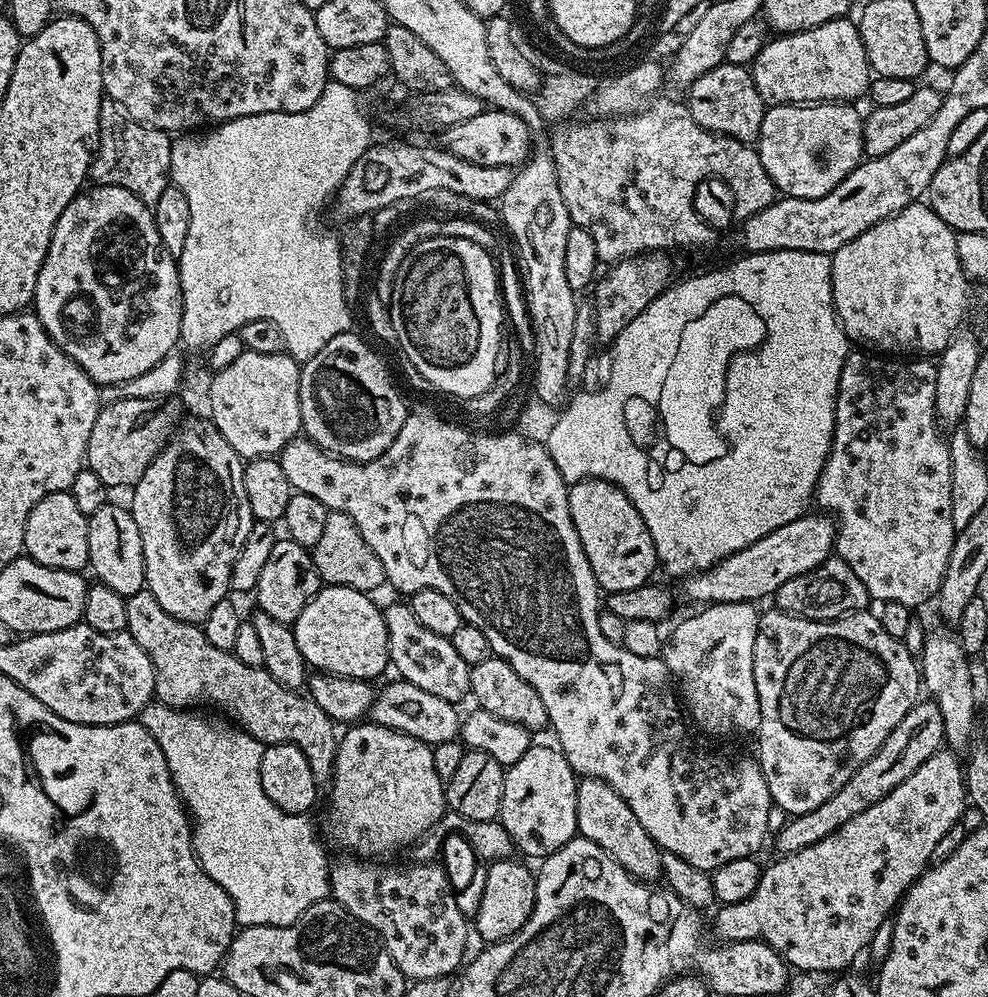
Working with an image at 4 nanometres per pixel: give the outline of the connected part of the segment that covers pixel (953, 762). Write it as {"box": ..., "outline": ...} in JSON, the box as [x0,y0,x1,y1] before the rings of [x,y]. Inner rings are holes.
{"box":[715,750,966,974],"outline":[[[941,750],[934,753],[930,758],[926,758],[926,762],[922,762],[922,766],[918,766],[918,770],[914,770],[914,774],[910,774],[910,778],[906,778],[906,782],[902,782],[902,786],[894,786],[894,790],[890,790],[890,794],[886,794],[886,798],[882,798],[882,802],[870,806],[870,810],[862,810],[862,814],[854,814],[854,818],[850,818],[850,822],[846,822],[846,826],[838,826],[838,830],[834,830],[834,834],[822,838],[822,842],[814,842],[814,846],[806,846],[806,850],[789,852],[776,858],[780,860],[774,861],[769,868],[765,867],[761,871],[758,886],[754,890],[754,894],[750,894],[750,898],[746,898],[742,902],[717,907],[715,909],[715,912],[717,911],[716,932],[721,936],[719,939],[724,942],[761,940],[762,943],[769,944],[782,957],[789,969],[796,972],[840,974],[851,969],[848,967],[859,958],[860,951],[863,953],[869,947],[871,938],[873,938],[874,932],[878,930],[878,926],[884,920],[889,919],[890,913],[897,907],[898,901],[903,899],[904,893],[916,883],[916,879],[933,863],[932,855],[938,842],[946,838],[949,830],[955,824],[963,821],[965,807],[966,793],[964,791],[964,769],[961,757],[951,750]]]}

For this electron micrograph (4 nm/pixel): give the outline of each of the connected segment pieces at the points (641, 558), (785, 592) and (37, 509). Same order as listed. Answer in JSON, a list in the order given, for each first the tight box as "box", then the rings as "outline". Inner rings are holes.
[{"box":[568,480,658,593],"outline":[[[580,480],[569,487],[568,501],[570,502],[570,518],[574,522],[574,530],[578,530],[578,538],[590,562],[590,570],[594,570],[597,585],[605,593],[634,590],[653,579],[652,571],[658,568],[658,561],[656,547],[650,538],[650,530],[646,530],[646,522],[642,522],[642,514],[638,514],[634,502],[626,498],[626,494],[618,485],[605,480]]]},{"box":[774,558,870,620],"outline":[[[830,558],[822,562],[814,570],[806,574],[798,574],[798,578],[790,578],[790,582],[782,582],[774,597],[775,607],[791,616],[804,616],[807,620],[837,620],[840,616],[848,616],[851,612],[862,612],[869,607],[870,597],[866,586],[862,586],[862,578],[846,566],[839,558]]]},{"box":[24,491,89,573],"outline":[[[71,491],[46,494],[46,498],[30,510],[24,531],[24,552],[31,560],[54,570],[83,573],[88,568],[89,550],[88,517],[78,510]]]}]

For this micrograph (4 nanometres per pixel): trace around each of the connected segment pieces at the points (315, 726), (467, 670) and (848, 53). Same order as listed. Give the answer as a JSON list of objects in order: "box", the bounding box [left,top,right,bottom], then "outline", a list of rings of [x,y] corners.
[{"box":[126,590,340,786],"outline":[[[147,590],[129,596],[126,599],[126,630],[146,650],[150,662],[154,666],[154,686],[156,687],[155,699],[161,704],[167,704],[169,708],[177,710],[187,709],[187,704],[196,704],[199,700],[205,700],[208,704],[217,704],[225,708],[230,715],[236,716],[236,720],[243,731],[249,732],[253,738],[260,740],[266,746],[269,744],[293,744],[306,754],[306,762],[310,762],[310,771],[313,772],[317,785],[328,786],[332,783],[332,771],[336,761],[336,751],[340,745],[338,739],[338,725],[335,720],[322,710],[307,695],[290,690],[274,678],[263,666],[246,666],[242,658],[238,658],[233,652],[218,650],[218,646],[206,639],[203,627],[191,624],[185,620],[174,618],[158,606],[154,594]]]},{"box":[383,603,472,705],"outline":[[[411,603],[392,604],[383,609],[383,614],[388,631],[388,659],[394,672],[396,668],[395,675],[437,698],[446,698],[446,702],[451,704],[459,705],[460,700],[464,699],[467,701],[472,690],[472,669],[469,664],[462,662],[451,639],[442,634],[434,634],[434,630],[426,630],[426,626],[418,622]]]},{"box":[750,18,874,105],"outline":[[[848,18],[831,20],[805,32],[786,32],[769,39],[750,65],[754,86],[758,86],[758,94],[765,105],[856,102],[859,96],[863,97],[874,79],[874,73],[866,58],[866,46],[862,46],[859,27],[850,21]]]}]

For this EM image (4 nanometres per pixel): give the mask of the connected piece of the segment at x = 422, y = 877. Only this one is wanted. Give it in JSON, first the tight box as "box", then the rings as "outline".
{"box":[328,854,470,981],"outline":[[[356,854],[344,855],[348,856],[341,860],[333,859],[328,870],[331,899],[337,900],[347,910],[348,915],[370,926],[380,935],[380,941],[390,958],[394,958],[405,981],[442,980],[451,977],[451,972],[455,973],[465,963],[464,951],[468,948],[470,924],[462,910],[458,910],[454,885],[448,881],[447,871],[436,862],[413,863],[412,868],[391,868],[388,862],[377,862]]]}

